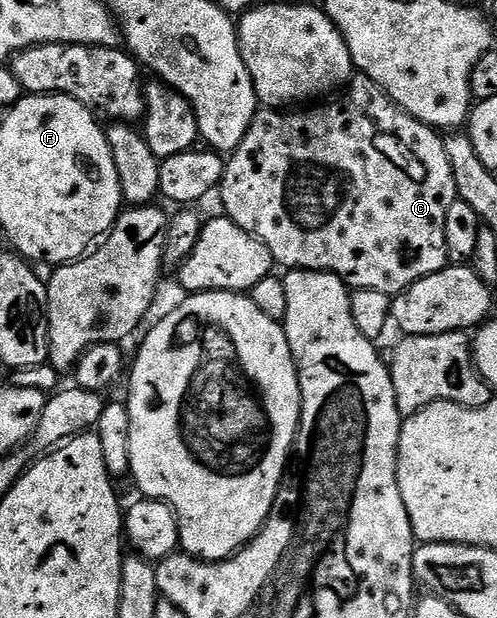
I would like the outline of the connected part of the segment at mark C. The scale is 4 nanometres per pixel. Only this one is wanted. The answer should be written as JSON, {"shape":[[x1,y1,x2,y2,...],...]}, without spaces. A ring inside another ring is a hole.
{"shape":[[355,76,342,95,339,101,322,105,319,109,303,108,306,109,303,113,279,111,269,107,259,108,248,127,248,135,244,135,240,147,236,147,234,152,229,154,222,170,220,194,222,193,222,205,226,208,223,210,225,216,231,217,240,227,244,227,244,231,260,239,260,243,268,247,275,262,281,268,283,265,283,270,311,269,335,273,351,290,384,291,391,295,405,293,417,281,445,269,448,264,444,243,444,219,448,219,448,207,452,207,452,203,458,200,458,192,456,179,452,175,452,163,448,163,446,143,430,126,405,113,381,87,372,83,372,79]]}

